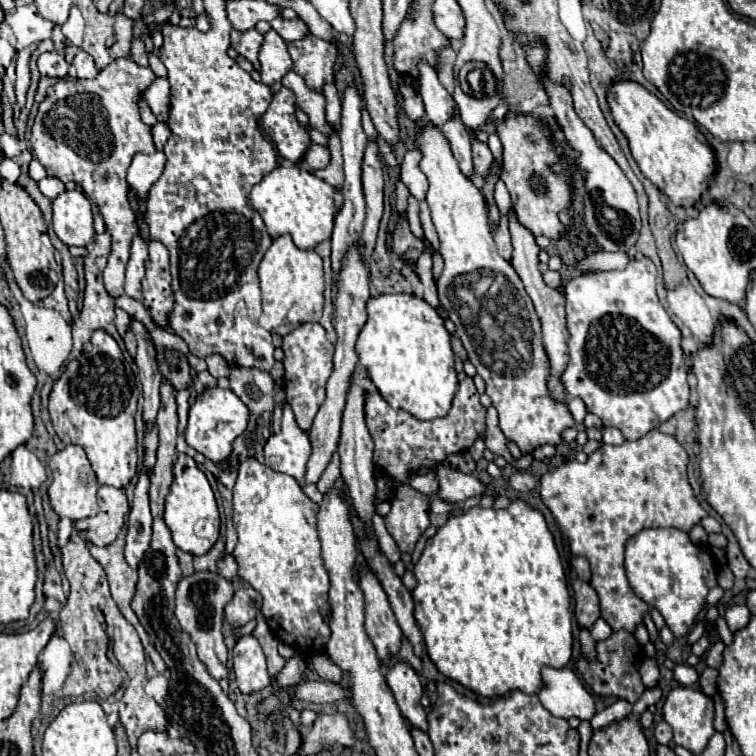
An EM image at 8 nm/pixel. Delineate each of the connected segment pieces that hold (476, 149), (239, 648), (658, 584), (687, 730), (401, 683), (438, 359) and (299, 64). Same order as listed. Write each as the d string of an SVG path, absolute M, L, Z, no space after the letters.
M473 141L473 163L475 173L479 173L485 179L485 175L489 175L489 167L493 165L493 155L485 143Z
M243 635L237 639L233 647L233 661L235 661L235 677L241 693L249 695L261 691L269 685L269 673L265 665L265 655L261 651L259 641L253 635Z
M661 527L659 529L643 529L635 537L631 537L627 541L627 549L625 549L625 569L627 569L627 579L633 587L633 591L645 603L659 609L659 613L663 615L667 627L673 631L675 637L683 637L689 633L689 629L695 625L697 615L705 607L709 589L713 589L717 585L717 567L715 567L713 555L709 553L707 547L695 545L689 539L689 533L685 533L681 529L661 529Z
M691 687L669 691L663 705L663 717L673 729L673 743L693 753L701 753L715 733L713 715L713 699Z
M397 663L387 669L385 679L395 695L395 701L401 709L407 727L427 731L427 715L419 703L423 695L423 685L419 675L409 665Z
M407 293L371 297L367 303L367 315L369 315L367 323L363 325L357 339L357 355L359 363L369 371L369 377L379 389L381 397L393 409L403 409L411 413L415 419L431 421L445 417L457 393L457 373L453 369L455 355L451 349L451 337L443 327L443 319L435 313L435 309L427 301Z
M307 35L301 41L289 43L289 53L293 59L293 71L297 71L307 87L321 93L325 83L335 83L333 75L333 63L337 57L335 45L315 37Z

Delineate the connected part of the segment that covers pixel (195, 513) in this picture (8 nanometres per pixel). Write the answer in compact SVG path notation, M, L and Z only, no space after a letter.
M187 467L171 483L169 495L165 499L165 525L171 531L173 543L191 555L205 555L219 539L219 509L213 489L199 467Z

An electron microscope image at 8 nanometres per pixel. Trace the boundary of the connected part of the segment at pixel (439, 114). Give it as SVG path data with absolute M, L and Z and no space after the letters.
M421 63L419 73L421 73L419 75L419 93L425 103L425 115L435 127L441 127L449 119L453 119L453 115L457 115L457 103L451 97L451 93L447 93L445 87L439 83L437 73L433 71L431 65Z

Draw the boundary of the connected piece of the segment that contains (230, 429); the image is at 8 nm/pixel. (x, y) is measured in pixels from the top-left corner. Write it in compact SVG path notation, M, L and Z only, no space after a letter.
M207 387L203 393L197 395L195 403L189 409L189 425L185 429L187 445L203 453L213 463L219 463L229 457L233 441L245 431L247 421L249 421L249 407L245 407L245 403L241 403L241 399L231 389Z

